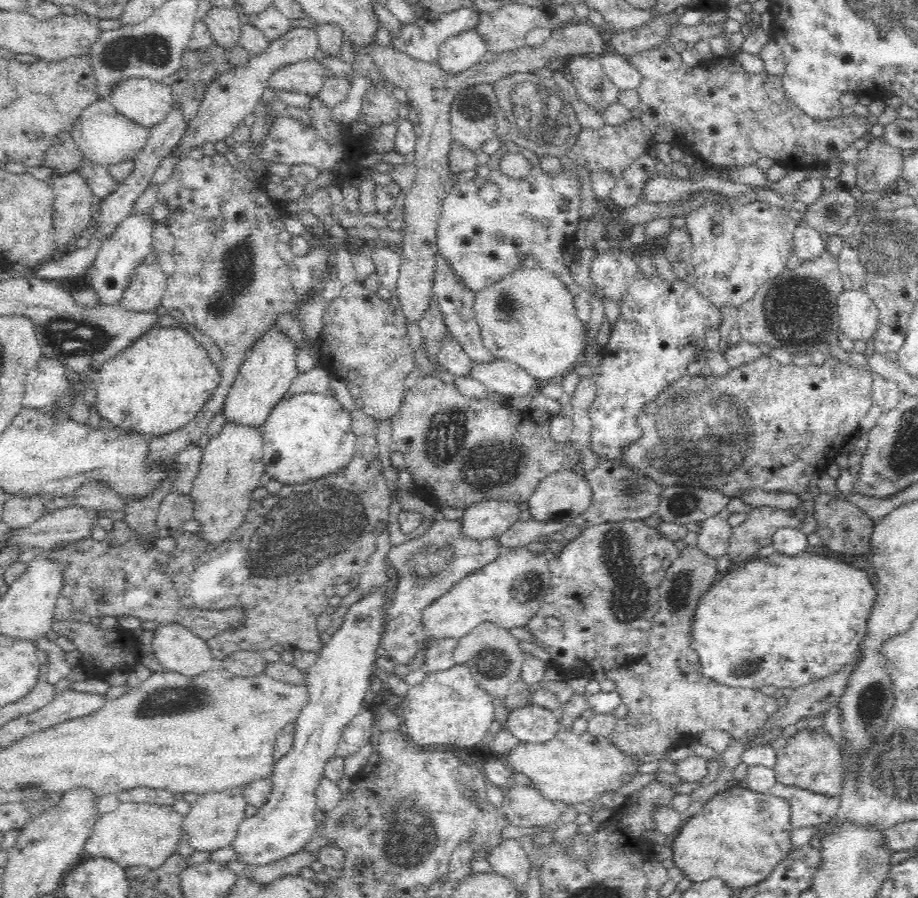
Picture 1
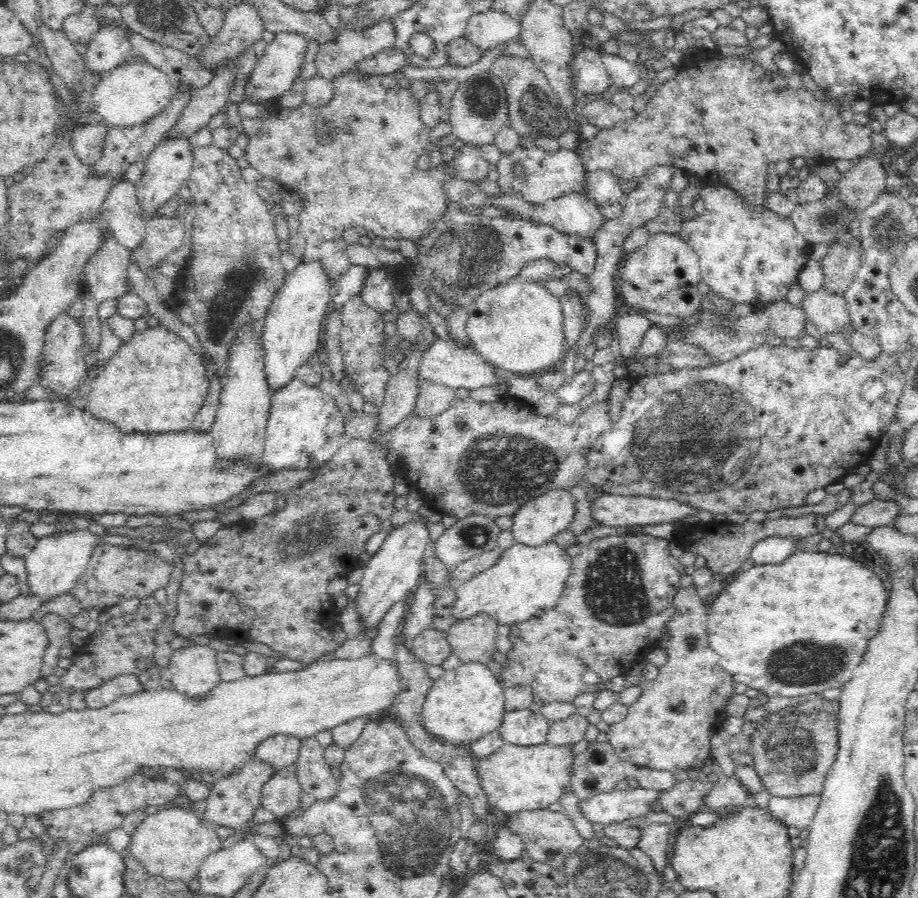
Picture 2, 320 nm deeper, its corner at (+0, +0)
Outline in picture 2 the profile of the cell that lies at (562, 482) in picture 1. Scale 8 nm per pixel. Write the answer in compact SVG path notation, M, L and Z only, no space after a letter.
M556 488L545 492L542 496L529 500L513 514L511 528L515 543L540 545L552 541L558 533L565 531L574 520L577 513L578 501L568 488Z

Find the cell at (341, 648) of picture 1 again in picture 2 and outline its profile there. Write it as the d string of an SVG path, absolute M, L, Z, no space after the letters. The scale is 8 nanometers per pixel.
M426 520L423 523L412 521L389 530L382 548L362 568L364 577L360 580L360 590L354 599L354 606L362 624L362 632L366 632L366 636L370 638L377 635L378 625L392 605L400 600L408 600L423 576L421 561L430 540L425 522Z

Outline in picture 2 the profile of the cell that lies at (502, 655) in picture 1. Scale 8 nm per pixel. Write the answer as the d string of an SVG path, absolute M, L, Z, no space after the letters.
M480 614L470 620L454 623L448 630L451 653L458 656L462 664L480 663L486 667L494 660L498 622Z

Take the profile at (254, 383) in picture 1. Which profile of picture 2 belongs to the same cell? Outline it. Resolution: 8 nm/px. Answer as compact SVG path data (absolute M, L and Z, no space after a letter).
M320 263L299 265L288 274L284 284L276 291L268 304L264 328L260 336L261 370L268 383L268 395L275 395L295 378L296 371L320 346L320 323L330 306L331 288Z

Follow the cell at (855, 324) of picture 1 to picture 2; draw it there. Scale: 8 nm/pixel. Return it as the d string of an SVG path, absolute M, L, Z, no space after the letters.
M824 287L807 293L802 303L812 326L820 328L826 335L841 333L852 324L845 297L828 292Z

